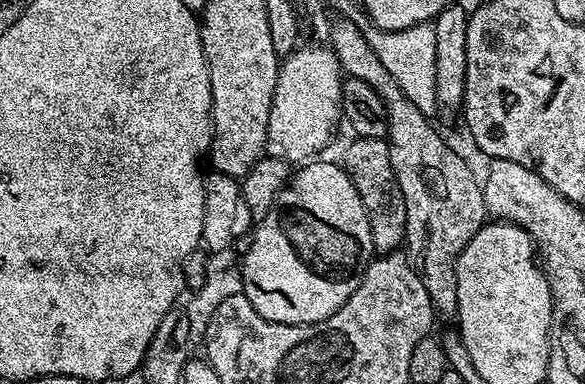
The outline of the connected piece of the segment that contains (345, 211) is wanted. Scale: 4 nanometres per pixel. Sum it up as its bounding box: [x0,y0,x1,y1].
[241,161,376,325]

